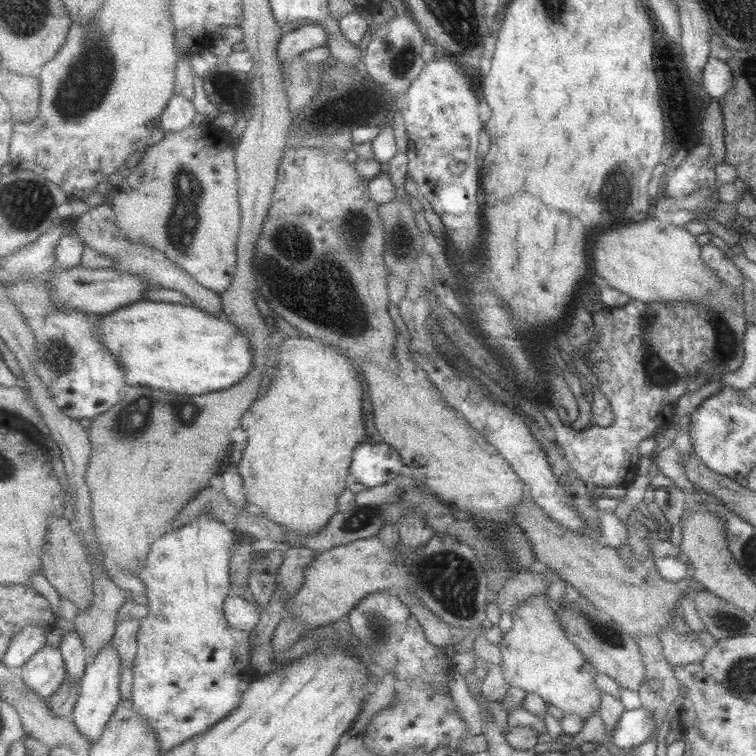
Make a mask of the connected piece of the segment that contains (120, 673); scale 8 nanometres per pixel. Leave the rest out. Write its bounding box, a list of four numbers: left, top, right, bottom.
[72,642,124,745]

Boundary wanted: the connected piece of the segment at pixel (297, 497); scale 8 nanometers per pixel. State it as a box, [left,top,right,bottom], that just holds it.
[239,336,368,534]

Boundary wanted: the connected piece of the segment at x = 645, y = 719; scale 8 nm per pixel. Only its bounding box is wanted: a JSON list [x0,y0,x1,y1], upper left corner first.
[610,708,655,749]

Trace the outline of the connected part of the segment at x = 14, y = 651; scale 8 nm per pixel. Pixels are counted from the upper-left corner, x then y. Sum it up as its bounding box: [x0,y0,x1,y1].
[2,626,48,669]

